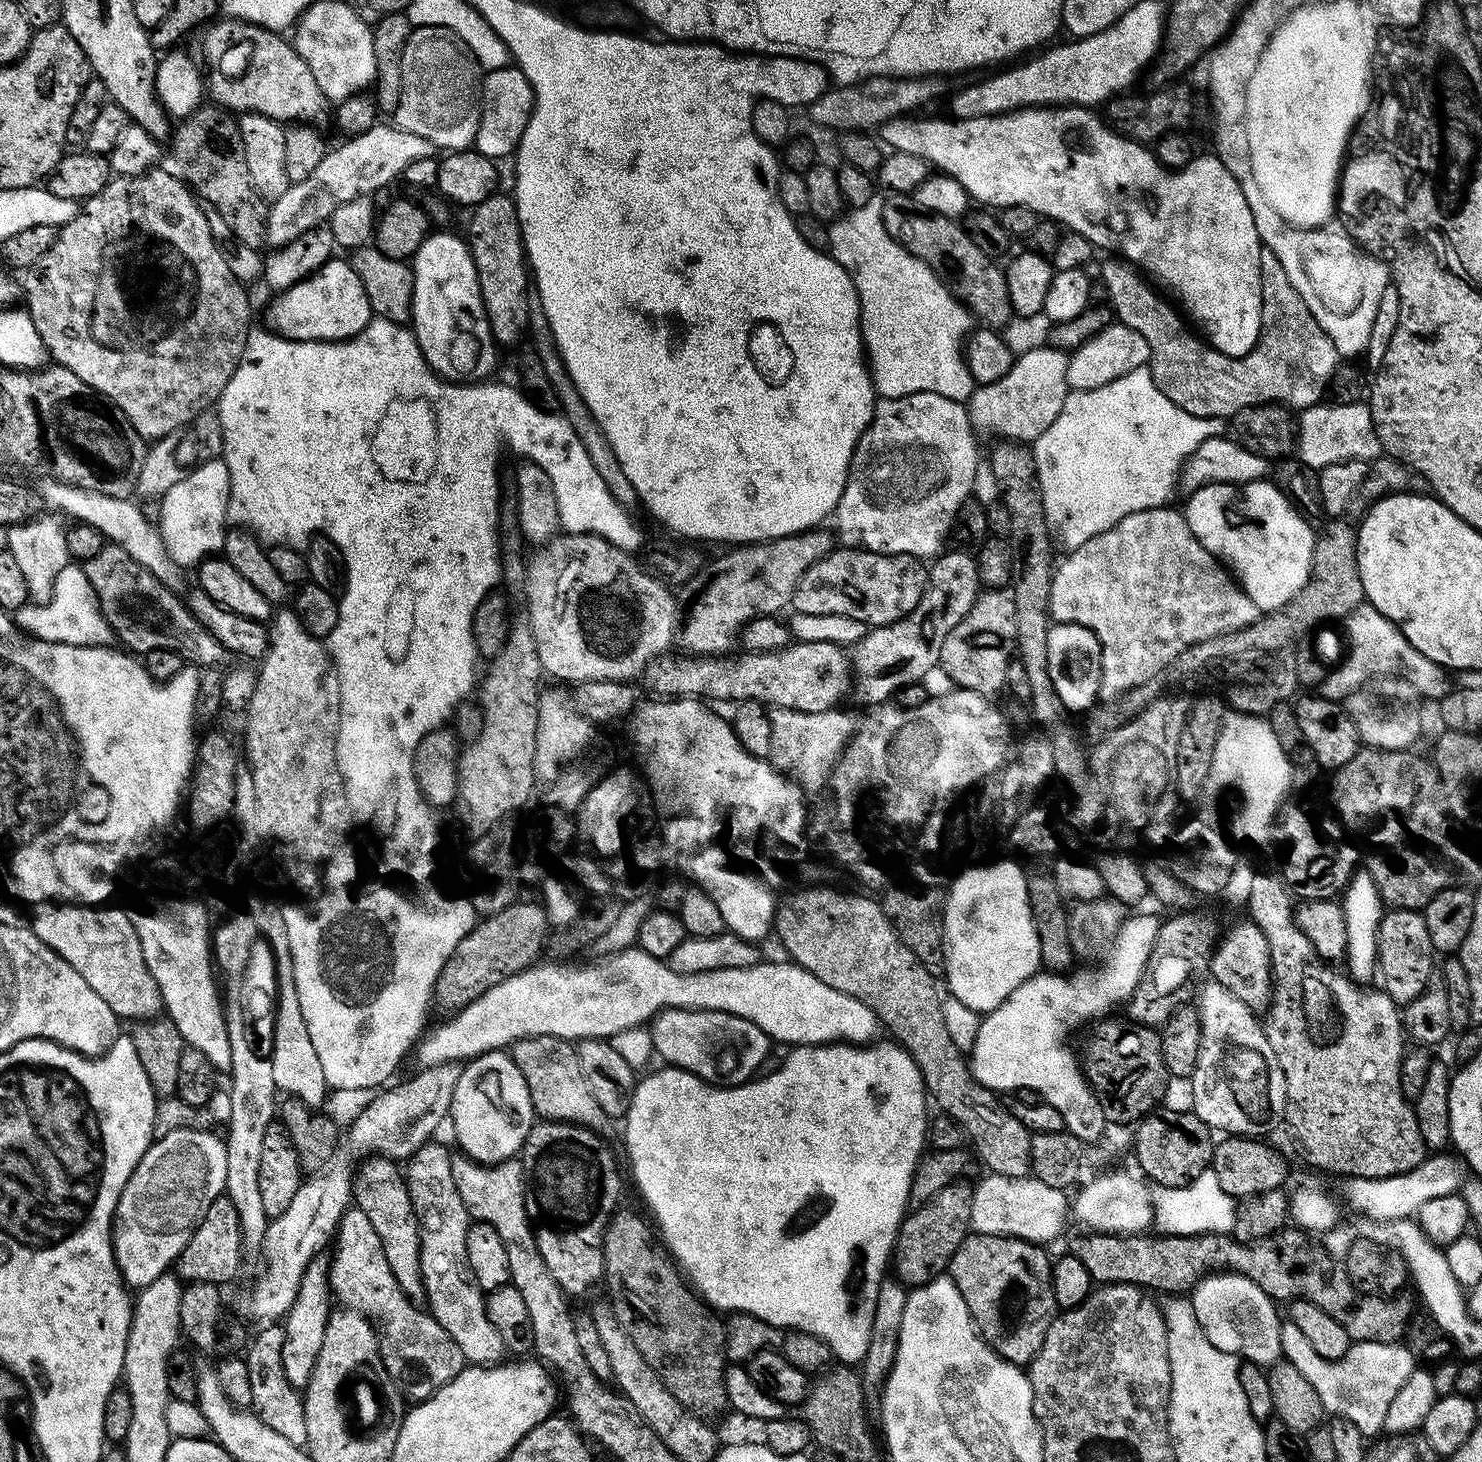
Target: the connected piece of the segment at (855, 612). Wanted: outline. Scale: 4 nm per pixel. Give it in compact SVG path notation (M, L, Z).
M835 548L802 574L791 607L804 614L842 614L858 618L869 629L906 618L918 606L928 585L928 568L919 556L887 556L866 548Z

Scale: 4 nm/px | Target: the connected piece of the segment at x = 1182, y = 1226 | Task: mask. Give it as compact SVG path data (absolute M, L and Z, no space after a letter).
M1209 1168L1185 1187L1162 1187L1153 1185L1150 1190L1155 1209L1155 1223L1161 1233L1170 1236L1200 1236L1203 1232L1231 1233L1234 1226L1236 1200L1226 1194L1218 1178Z

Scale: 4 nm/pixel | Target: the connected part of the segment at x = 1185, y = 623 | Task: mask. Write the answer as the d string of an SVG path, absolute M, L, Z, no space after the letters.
M1172 506L1147 508L1146 510L1138 510L1134 514L1126 514L1126 518L1119 520L1110 530L1090 538L1082 546L1071 549L1067 555L1068 557L1061 564L1059 561L1055 565L1052 573L1052 589L1050 590L1048 610L1055 623L1081 624L1100 639L1100 653L1102 654L1100 696L1105 701L1113 700L1115 696L1122 695L1134 686L1142 686L1142 682L1146 682L1146 678L1154 678L1154 674L1158 674L1158 670L1162 670L1167 664L1174 662L1174 658L1178 658L1178 654L1182 654L1182 650L1186 650L1206 638L1224 636L1228 632L1242 630L1253 624L1262 614L1260 607L1254 602L1254 598L1250 598L1244 589L1236 583L1231 571L1221 561L1217 560L1213 552L1206 550L1206 546L1202 546L1202 542L1198 542L1198 538L1193 534L1183 511L1177 510L1175 512Z

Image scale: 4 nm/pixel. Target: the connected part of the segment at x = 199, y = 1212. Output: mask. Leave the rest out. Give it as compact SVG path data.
M176 1129L170 1130L164 1136L153 1139L152 1144L144 1152L144 1157L136 1163L136 1168L132 1172L132 1177L126 1182L126 1186L119 1196L118 1206L116 1207L116 1215L113 1219L113 1252L115 1254L116 1264L119 1267L120 1274L124 1279L124 1283L131 1289L141 1290L154 1282L160 1275L167 1273L167 1270L179 1259L182 1250L186 1246L186 1242L193 1236L194 1230L201 1224L202 1218L206 1216L206 1211L213 1205L225 1191L224 1183L226 1182L226 1166L227 1166L227 1146L220 1136L215 1136L215 1131L199 1132L196 1129Z

